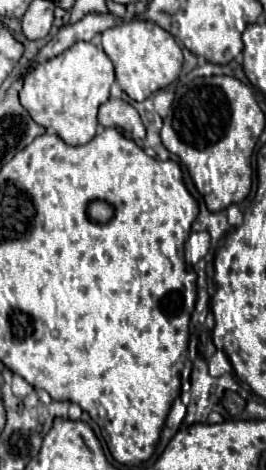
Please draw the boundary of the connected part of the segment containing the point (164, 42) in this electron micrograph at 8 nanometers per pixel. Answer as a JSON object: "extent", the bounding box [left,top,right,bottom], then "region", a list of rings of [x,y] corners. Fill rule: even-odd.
{"extent":[103,19,183,101],"region":[[[133,19],[103,31],[103,49],[115,65],[117,83],[133,101],[145,101],[151,93],[173,83],[181,73],[183,65],[181,47],[177,45],[171,33],[161,29],[153,21]]]}

